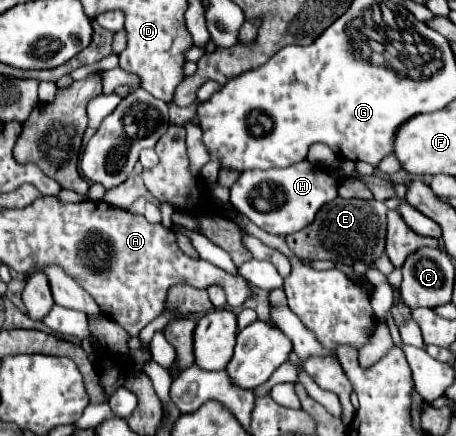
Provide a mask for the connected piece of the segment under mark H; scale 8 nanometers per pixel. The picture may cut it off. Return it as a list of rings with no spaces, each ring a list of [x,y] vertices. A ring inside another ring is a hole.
[[[307,159],[285,169],[251,169],[239,175],[231,187],[231,205],[245,213],[257,227],[273,235],[291,235],[305,229],[317,215],[317,211],[333,201],[339,193],[339,179],[321,165],[313,165]],[[269,191],[269,197],[265,197]]]

